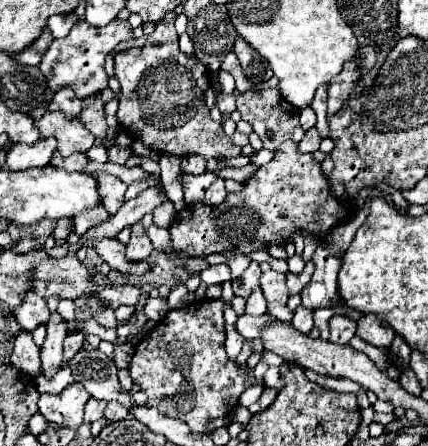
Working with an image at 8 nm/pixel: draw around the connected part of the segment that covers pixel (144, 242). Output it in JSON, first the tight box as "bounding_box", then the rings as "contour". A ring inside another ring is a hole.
{"bounding_box":[126,222,154,262],"contour":[[[136,222],[136,226],[132,226],[130,244],[126,246],[126,258],[132,260],[132,262],[134,260],[146,260],[152,250],[154,250],[154,246],[152,246],[150,238],[146,236],[142,222]]]}

